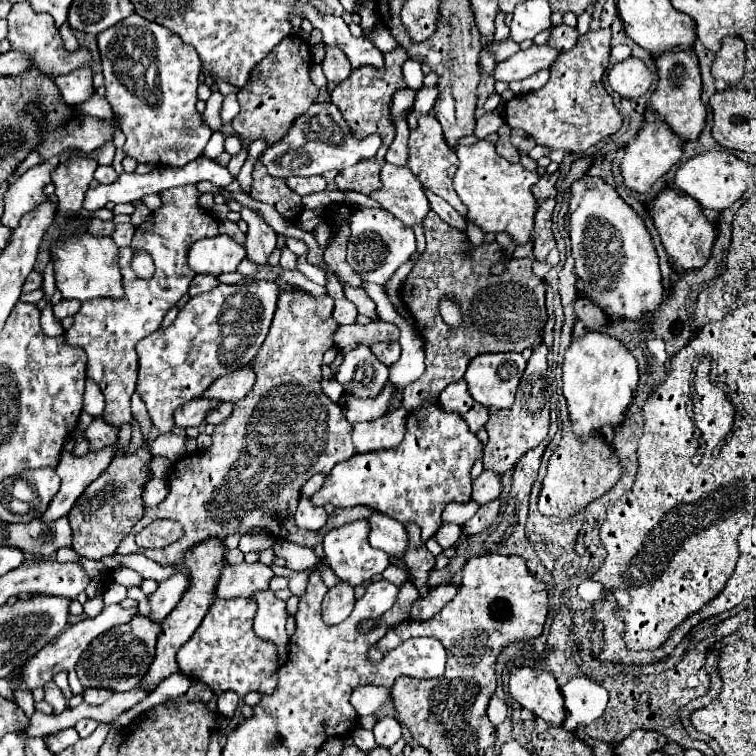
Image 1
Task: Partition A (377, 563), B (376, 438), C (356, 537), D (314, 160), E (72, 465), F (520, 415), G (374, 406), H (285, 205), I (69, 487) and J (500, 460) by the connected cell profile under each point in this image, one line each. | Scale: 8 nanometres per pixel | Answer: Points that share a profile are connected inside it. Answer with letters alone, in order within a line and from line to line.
A C
B
D
E I
F J
G
H

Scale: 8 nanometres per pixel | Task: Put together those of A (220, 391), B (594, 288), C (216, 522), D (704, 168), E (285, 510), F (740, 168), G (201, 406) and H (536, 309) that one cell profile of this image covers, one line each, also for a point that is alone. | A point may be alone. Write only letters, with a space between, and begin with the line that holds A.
A
B
C E
D F
G
H

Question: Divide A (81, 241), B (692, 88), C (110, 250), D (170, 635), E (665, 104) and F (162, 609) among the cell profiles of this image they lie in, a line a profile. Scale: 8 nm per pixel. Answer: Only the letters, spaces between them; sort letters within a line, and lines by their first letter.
A C
B E
D
F

